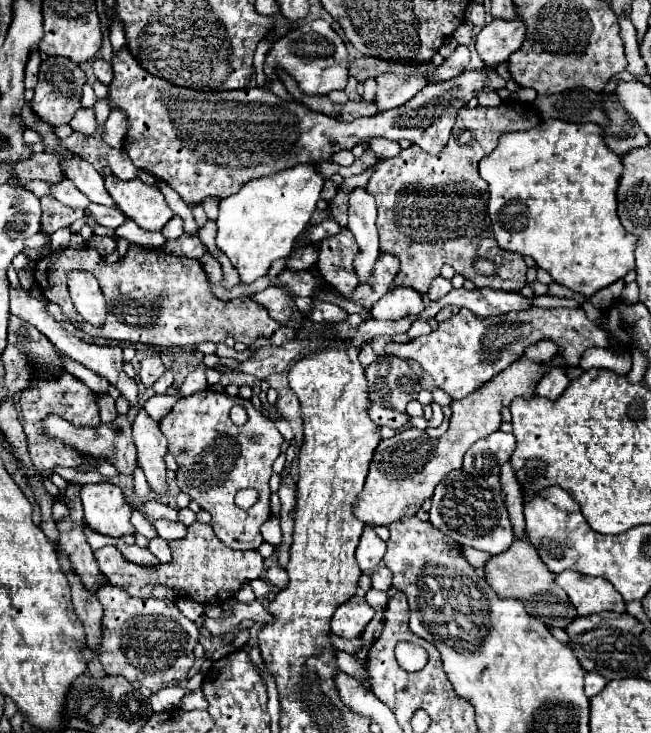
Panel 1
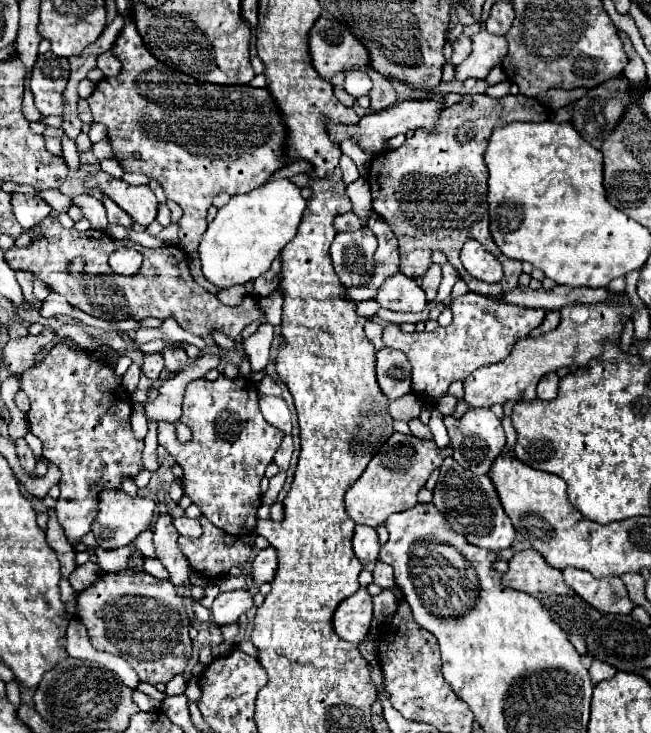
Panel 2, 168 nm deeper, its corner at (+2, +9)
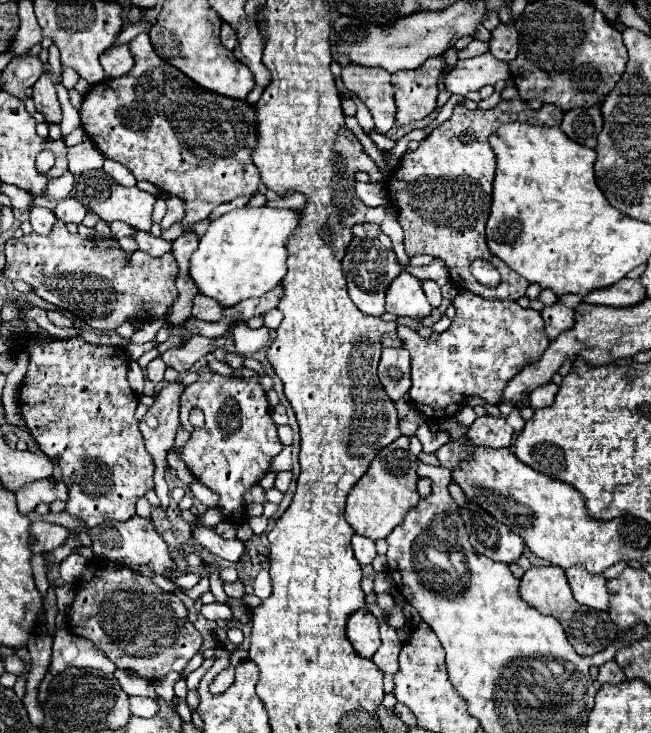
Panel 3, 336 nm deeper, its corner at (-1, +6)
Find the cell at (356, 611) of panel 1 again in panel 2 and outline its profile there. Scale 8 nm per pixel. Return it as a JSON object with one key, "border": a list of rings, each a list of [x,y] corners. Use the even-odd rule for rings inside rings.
{"border":[[[362,586],[356,594],[338,604],[334,612],[334,632],[348,642],[358,644],[368,634],[372,622],[372,596]]]}

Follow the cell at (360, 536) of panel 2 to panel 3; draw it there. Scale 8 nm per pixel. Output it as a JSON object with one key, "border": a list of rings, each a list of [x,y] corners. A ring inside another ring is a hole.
{"border":[[[353,535],[351,539],[351,549],[355,553],[355,559],[361,563],[361,565],[369,565],[377,551],[375,551],[375,541],[367,539],[367,537],[359,537],[359,535]]]}

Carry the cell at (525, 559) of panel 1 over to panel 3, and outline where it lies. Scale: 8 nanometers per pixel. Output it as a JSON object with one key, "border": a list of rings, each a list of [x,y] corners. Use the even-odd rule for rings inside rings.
{"border":[[[531,567],[521,579],[521,597],[529,605],[539,609],[543,615],[555,617],[563,625],[571,645],[575,647],[575,651],[579,655],[591,657],[591,655],[603,651],[605,647],[609,647],[611,641],[617,637],[615,625],[611,623],[607,611],[595,611],[595,609],[583,607],[575,601],[573,593],[569,589],[565,571],[559,569],[559,567]]]}

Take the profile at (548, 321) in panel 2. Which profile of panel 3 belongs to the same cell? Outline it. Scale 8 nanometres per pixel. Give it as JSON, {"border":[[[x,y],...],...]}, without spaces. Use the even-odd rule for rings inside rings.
{"border":[[[555,303],[551,307],[545,307],[541,311],[541,317],[545,321],[545,331],[549,335],[549,339],[553,341],[559,333],[571,329],[575,325],[575,309],[565,307],[563,303]]]}

